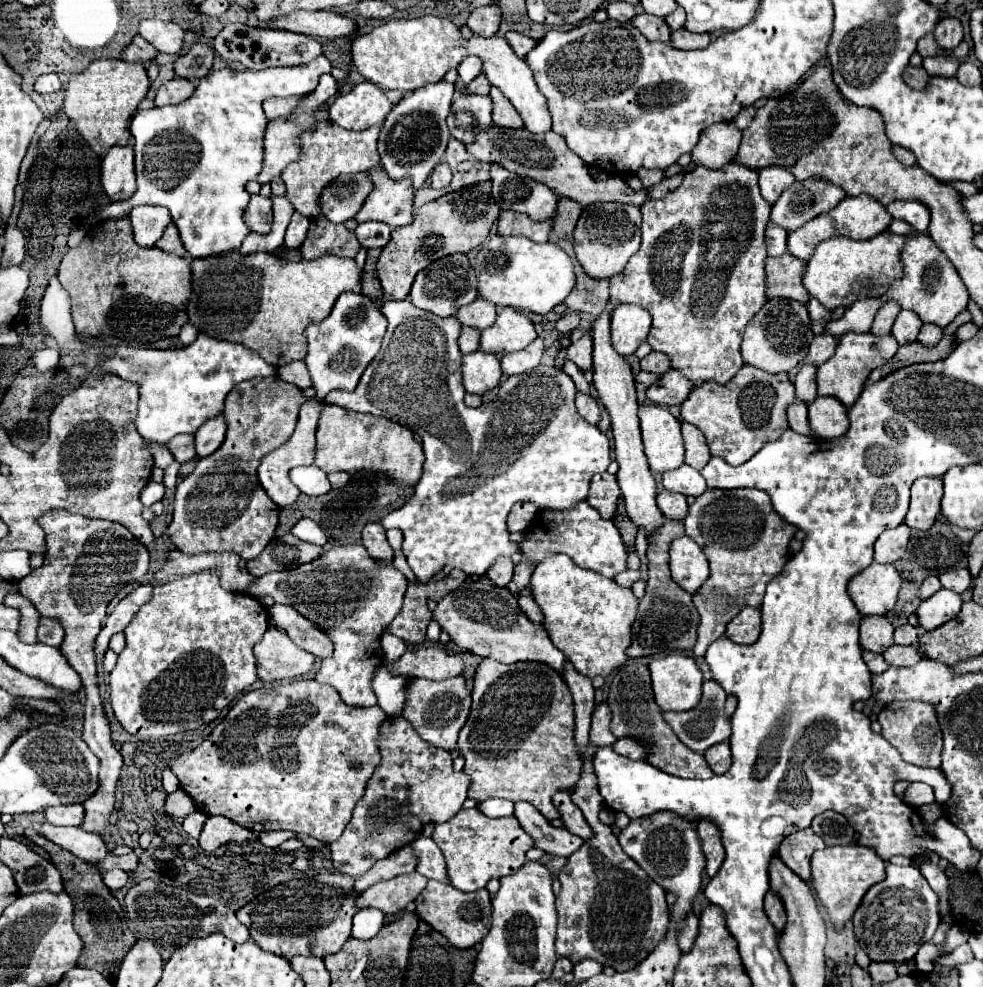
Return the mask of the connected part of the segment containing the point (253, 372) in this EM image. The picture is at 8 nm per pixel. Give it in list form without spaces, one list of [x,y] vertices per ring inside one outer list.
[[[199,333],[189,347],[175,351],[133,347],[115,347],[115,351],[115,357],[107,359],[95,375],[115,373],[141,387],[135,427],[143,439],[155,443],[167,443],[179,433],[195,433],[207,419],[223,413],[225,395],[237,383],[259,375],[275,375],[277,371],[277,367],[269,365],[261,355],[257,355],[257,351],[203,333]]]

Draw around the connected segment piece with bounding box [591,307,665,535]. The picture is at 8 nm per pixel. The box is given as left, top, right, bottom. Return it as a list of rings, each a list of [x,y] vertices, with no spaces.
[[[603,309],[599,317],[593,321],[593,385],[597,389],[597,395],[601,403],[605,405],[609,417],[611,417],[611,431],[613,431],[613,443],[615,443],[615,461],[619,463],[617,481],[623,493],[625,509],[631,521],[637,527],[643,527],[647,535],[655,531],[663,521],[663,513],[659,511],[655,503],[657,495],[657,483],[653,479],[653,473],[647,465],[643,443],[641,443],[641,429],[639,429],[639,417],[637,417],[637,395],[635,395],[635,381],[633,373],[629,369],[629,363],[623,355],[619,355],[611,345],[611,309]]]

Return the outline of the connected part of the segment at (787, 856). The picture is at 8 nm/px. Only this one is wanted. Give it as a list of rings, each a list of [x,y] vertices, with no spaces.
[[[811,827],[801,829],[797,833],[791,833],[783,839],[777,855],[779,859],[793,871],[797,873],[803,881],[811,879],[811,869],[809,869],[809,859],[817,849],[825,849],[825,843],[819,835],[811,831]]]

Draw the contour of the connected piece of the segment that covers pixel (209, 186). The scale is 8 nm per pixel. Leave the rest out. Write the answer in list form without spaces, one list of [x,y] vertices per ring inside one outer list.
[[[323,55],[313,63],[295,67],[261,71],[219,69],[203,77],[195,93],[183,103],[137,111],[129,127],[135,139],[137,191],[129,199],[101,207],[97,217],[107,221],[129,215],[137,205],[161,205],[169,209],[193,259],[237,249],[249,233],[243,221],[243,211],[249,203],[245,183],[259,175],[263,161],[265,113],[261,103],[267,97],[307,95],[317,87],[319,75],[329,71],[331,63]]]

